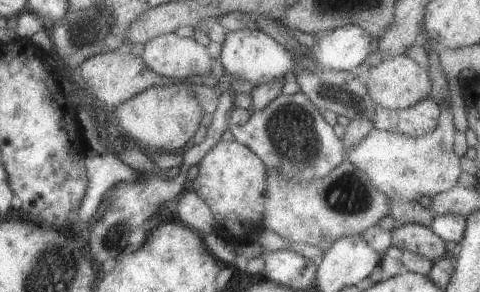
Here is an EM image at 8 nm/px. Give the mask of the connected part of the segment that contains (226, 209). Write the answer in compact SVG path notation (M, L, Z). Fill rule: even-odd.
M236 139L233 142L222 140L204 156L198 169L197 177L193 180L193 189L207 201L220 226L238 238L242 238L250 229L257 228L259 233L264 231L269 169L253 149Z

